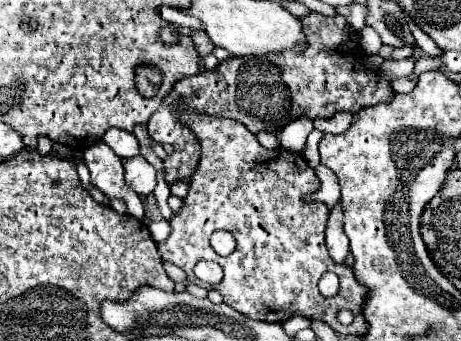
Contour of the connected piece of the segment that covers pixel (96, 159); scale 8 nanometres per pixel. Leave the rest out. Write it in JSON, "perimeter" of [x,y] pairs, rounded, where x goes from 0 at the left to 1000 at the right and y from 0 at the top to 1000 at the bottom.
{"perimeter":[[[221,413],[195,425],[178,455],[182,455],[182,478],[195,496],[200,543],[208,543],[230,578],[269,584],[278,625],[295,642],[308,642],[312,607],[304,595],[304,578],[291,560],[282,560],[269,537],[265,466],[247,455],[247,443]]]}

